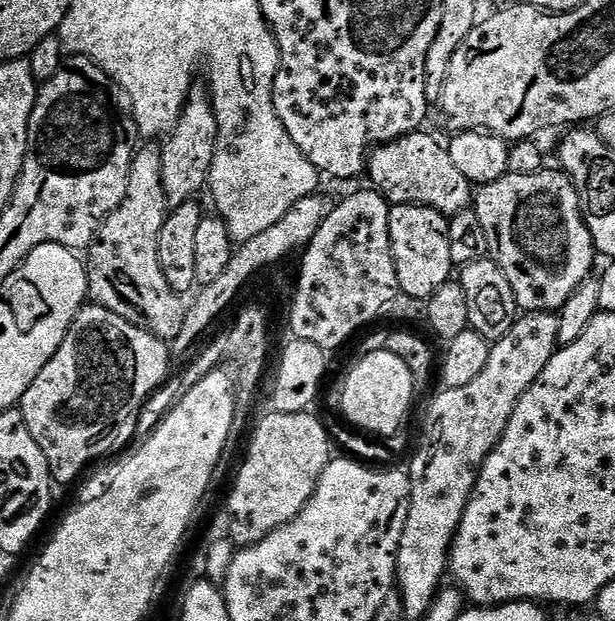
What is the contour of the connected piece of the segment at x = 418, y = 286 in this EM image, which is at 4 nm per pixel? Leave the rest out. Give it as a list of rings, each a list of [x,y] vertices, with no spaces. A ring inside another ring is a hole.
[[[391,204],[390,238],[396,263],[398,287],[401,292],[429,301],[430,296],[446,281],[451,280],[456,266],[448,251],[448,217],[430,206],[416,204]]]

